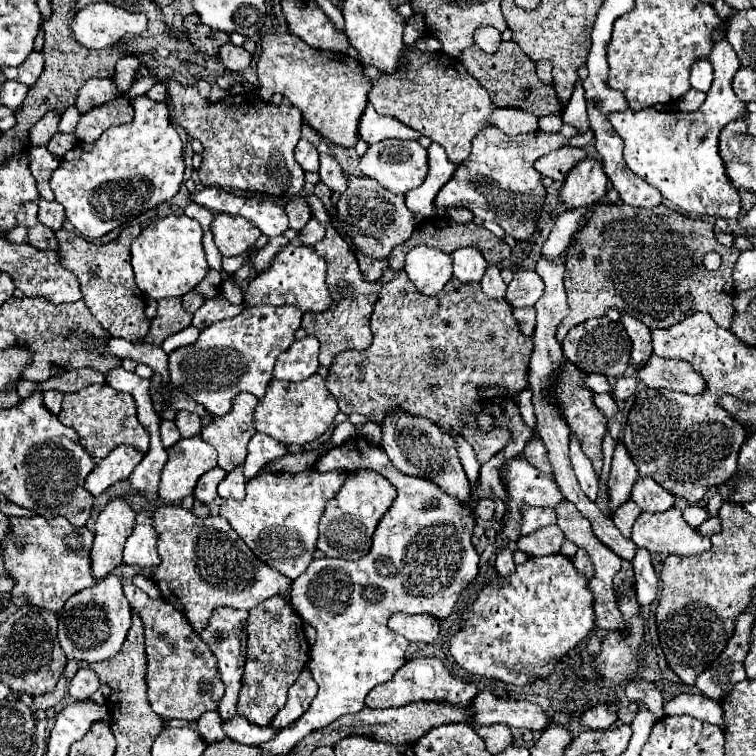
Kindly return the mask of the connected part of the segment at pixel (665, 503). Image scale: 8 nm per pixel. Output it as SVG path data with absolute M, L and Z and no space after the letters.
M638 478L630 500L636 502L642 512L666 512L674 506L676 498L652 478Z

